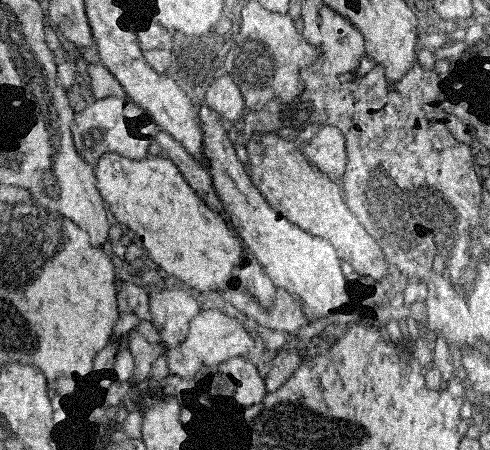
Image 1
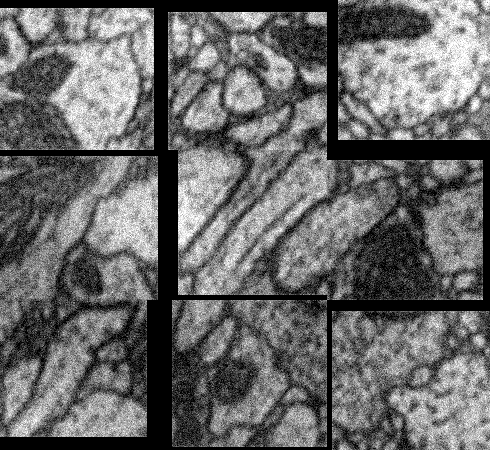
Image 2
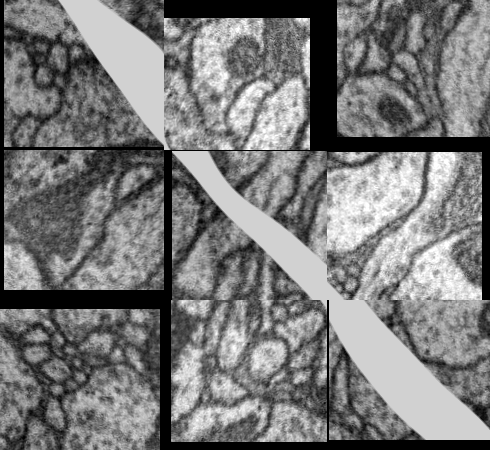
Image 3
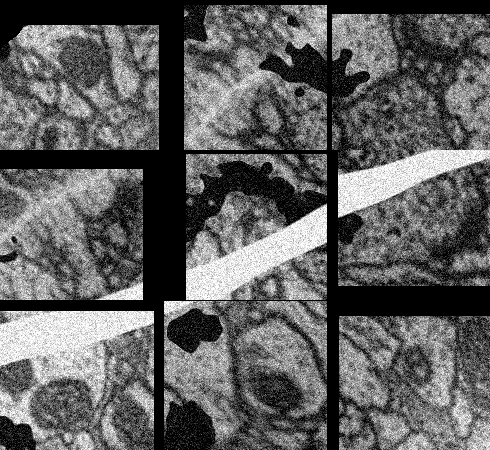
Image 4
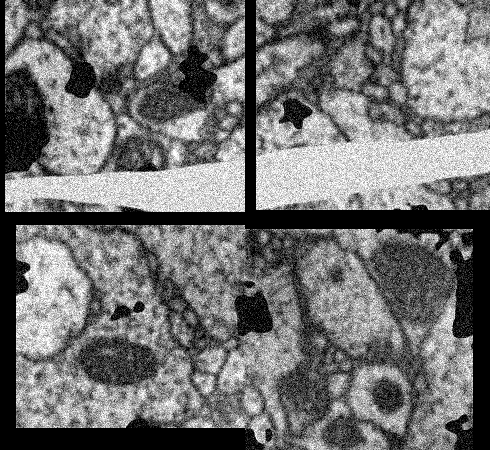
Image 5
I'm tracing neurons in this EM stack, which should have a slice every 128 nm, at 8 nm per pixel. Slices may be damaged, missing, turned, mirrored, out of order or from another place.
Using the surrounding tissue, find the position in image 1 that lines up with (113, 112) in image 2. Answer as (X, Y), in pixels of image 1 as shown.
(82, 286)

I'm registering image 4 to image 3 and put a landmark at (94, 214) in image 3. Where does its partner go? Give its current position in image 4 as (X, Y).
(353, 127)

